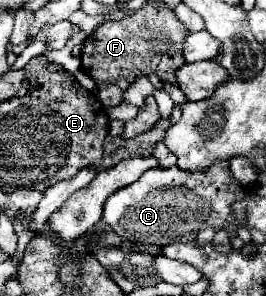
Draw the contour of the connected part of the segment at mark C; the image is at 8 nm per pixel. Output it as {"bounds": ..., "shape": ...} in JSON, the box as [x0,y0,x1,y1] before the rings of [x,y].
{"bounds":[102,163,244,247],"shape":[[[214,163],[204,175],[192,175],[188,171],[180,171],[178,167],[156,167],[144,171],[136,183],[112,193],[104,203],[102,219],[122,239],[158,247],[170,243],[190,243],[208,227],[222,229],[228,225],[230,237],[234,237],[238,221],[230,215],[230,205],[238,197],[244,197],[244,189],[230,175],[228,163]]]}

